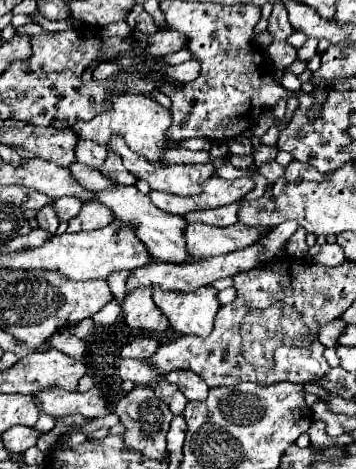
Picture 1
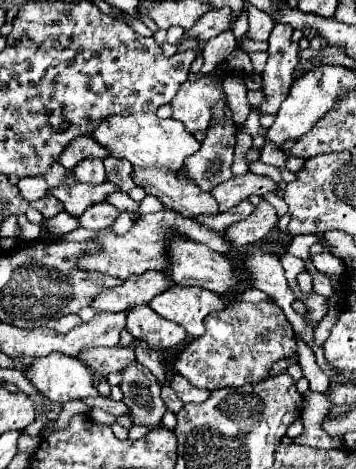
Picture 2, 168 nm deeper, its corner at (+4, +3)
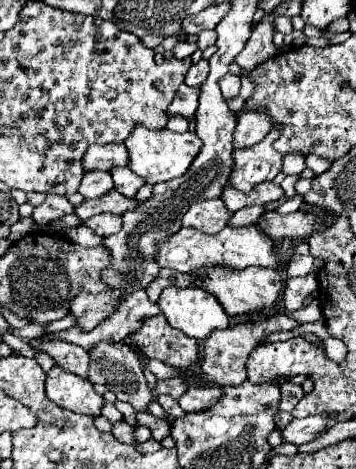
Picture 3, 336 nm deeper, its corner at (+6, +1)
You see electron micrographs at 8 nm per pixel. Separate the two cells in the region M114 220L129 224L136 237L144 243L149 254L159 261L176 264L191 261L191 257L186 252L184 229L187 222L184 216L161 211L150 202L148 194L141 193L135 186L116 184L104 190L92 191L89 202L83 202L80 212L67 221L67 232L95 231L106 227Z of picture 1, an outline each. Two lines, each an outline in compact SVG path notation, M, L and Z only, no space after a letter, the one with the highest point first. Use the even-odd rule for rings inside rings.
M116 184L104 190L95 190L91 198L97 204L102 204L113 214L114 220L129 224L133 233L144 243L145 248L156 259L167 263L191 261L186 252L184 229L187 224L184 216L173 215L161 211L150 202L148 194L141 193L135 186Z
M92 198L89 202L83 202L80 212L78 212L68 222L68 233L80 233L84 231L95 231L106 227L114 221L113 214L102 204L97 204Z

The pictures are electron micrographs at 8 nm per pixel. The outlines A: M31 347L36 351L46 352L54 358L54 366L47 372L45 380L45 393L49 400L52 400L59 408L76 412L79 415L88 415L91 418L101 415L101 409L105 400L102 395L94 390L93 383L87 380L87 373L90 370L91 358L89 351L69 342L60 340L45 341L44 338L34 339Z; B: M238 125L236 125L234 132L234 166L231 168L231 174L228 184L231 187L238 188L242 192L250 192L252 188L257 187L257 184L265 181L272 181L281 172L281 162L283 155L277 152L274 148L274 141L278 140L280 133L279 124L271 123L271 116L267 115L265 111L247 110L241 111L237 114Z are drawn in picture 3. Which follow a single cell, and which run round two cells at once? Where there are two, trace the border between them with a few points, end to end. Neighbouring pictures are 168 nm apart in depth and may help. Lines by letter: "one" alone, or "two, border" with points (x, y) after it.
A: two, border (54, 363), (70, 371), (86, 378)
B: two, border (273, 124), (263, 138), (250, 147), (235, 149)

